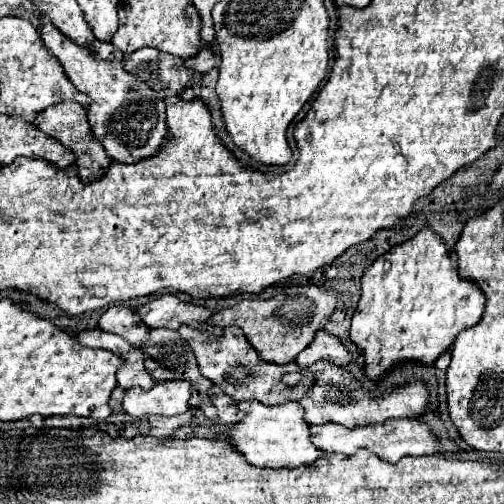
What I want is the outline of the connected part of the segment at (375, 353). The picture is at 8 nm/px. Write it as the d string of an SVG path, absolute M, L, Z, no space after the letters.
M421 229L413 239L395 245L387 255L379 257L371 267L367 267L361 279L361 291L361 299L351 319L351 341L363 353L363 371L371 381L383 379L399 363L417 361L421 365L433 365L439 355L449 351L455 337L463 329L475 327L481 321L485 307L485 295L481 289L457 275L445 243L439 239L439 235L425 229Z

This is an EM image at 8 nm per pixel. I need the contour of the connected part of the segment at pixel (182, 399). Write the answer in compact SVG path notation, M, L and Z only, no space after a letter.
M165 381L157 383L149 391L129 389L121 401L123 411L129 417L145 415L181 415L189 409L189 383L185 381Z

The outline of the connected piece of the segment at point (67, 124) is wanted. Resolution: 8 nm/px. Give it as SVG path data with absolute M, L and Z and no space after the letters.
M61 101L53 107L47 107L45 111L41 111L33 125L37 129L41 129L47 137L59 141L65 149L69 149L73 155L75 155L75 167L77 167L77 175L83 183L93 183L97 179L101 179L107 171L107 167L111 165L111 159L105 155L101 143L97 143L97 139L91 137L91 131L89 131L89 123L87 123L87 115L85 115L85 109L75 103L75 101Z

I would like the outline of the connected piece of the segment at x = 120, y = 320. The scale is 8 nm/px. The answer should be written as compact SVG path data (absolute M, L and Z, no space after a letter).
M121 305L109 307L101 315L97 325L99 325L99 329L103 329L107 333L115 333L133 345L143 343L147 339L147 331L149 331L145 327L145 323L141 323L141 319L137 319L137 315L131 307L121 307Z

